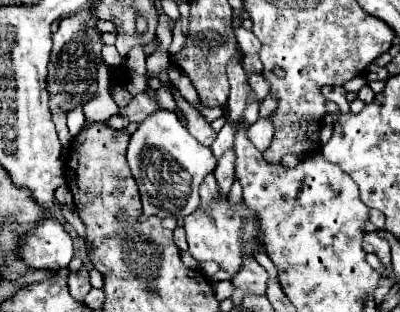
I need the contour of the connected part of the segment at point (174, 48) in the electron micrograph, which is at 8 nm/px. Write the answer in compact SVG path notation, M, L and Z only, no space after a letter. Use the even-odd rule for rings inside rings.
M180 20L174 24L174 38L172 38L172 44L170 44L170 48L168 48L168 54L170 54L170 58L174 58L180 50L182 50L182 46L184 46L184 36L182 36L182 32L180 32Z

